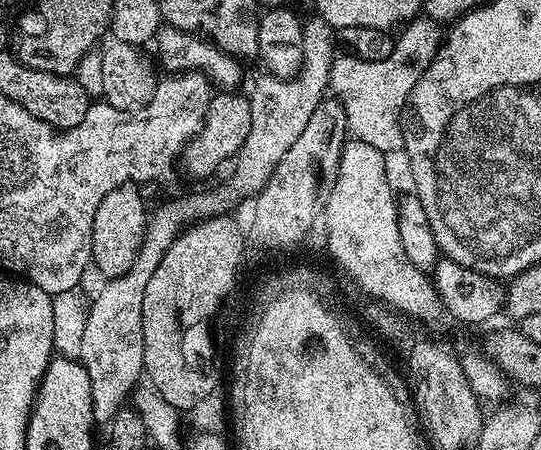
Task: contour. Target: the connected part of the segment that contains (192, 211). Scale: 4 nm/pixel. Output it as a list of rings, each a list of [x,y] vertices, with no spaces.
[[[311,16],[303,22],[303,63],[298,74],[292,78],[264,77],[264,82],[256,84],[249,90],[251,100],[251,127],[249,136],[245,136],[245,144],[239,149],[234,159],[236,174],[228,180],[224,186],[213,190],[205,190],[201,194],[191,194],[185,198],[179,198],[173,202],[167,202],[159,207],[148,217],[147,231],[143,237],[141,248],[137,252],[137,260],[133,260],[133,268],[125,272],[125,276],[106,279],[96,298],[90,299],[87,307],[87,319],[85,320],[85,336],[81,340],[81,356],[78,361],[83,363],[85,372],[89,372],[89,384],[91,385],[91,403],[93,404],[93,416],[96,423],[109,424],[114,420],[115,413],[125,406],[124,400],[136,389],[135,381],[143,374],[143,353],[145,352],[145,336],[141,332],[141,303],[145,301],[145,287],[149,284],[153,272],[157,272],[157,264],[161,264],[161,256],[177,240],[177,236],[183,233],[188,226],[202,222],[204,218],[216,218],[218,214],[227,214],[238,204],[242,198],[250,199],[262,190],[268,180],[273,176],[277,164],[293,148],[297,136],[305,132],[305,124],[309,124],[309,116],[317,112],[317,104],[321,104],[331,85],[331,69],[337,57],[335,51],[335,37],[337,31],[318,16]]]

